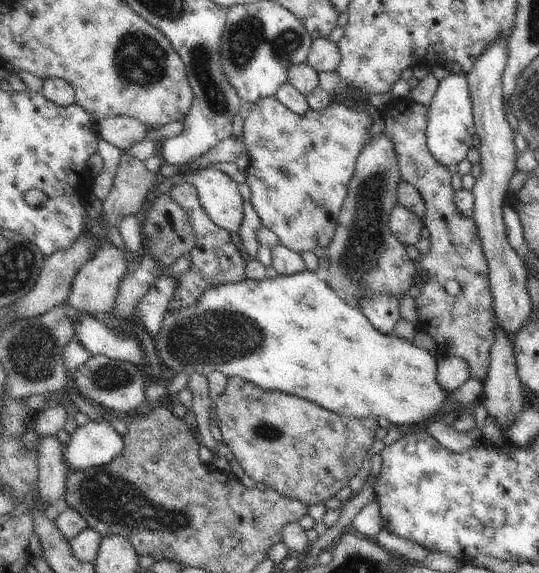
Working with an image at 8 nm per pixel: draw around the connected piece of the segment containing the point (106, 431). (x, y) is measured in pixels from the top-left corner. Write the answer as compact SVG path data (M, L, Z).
M91 419L88 424L77 427L65 444L64 455L71 471L82 471L99 465L109 465L120 452L124 451L123 436L106 419Z

